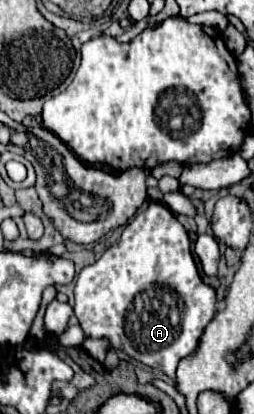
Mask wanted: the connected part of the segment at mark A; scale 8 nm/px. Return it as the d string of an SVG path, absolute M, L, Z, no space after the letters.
M151 202L147 210L139 212L125 226L117 246L107 248L97 262L79 272L73 312L85 336L105 338L111 350L123 350L133 360L175 378L179 362L195 354L205 326L213 320L215 302L215 290L207 286L197 272L187 230L165 204Z

